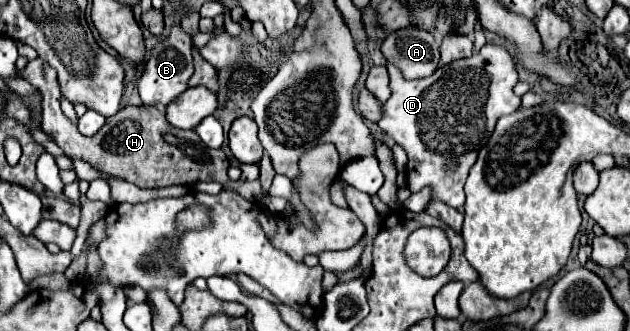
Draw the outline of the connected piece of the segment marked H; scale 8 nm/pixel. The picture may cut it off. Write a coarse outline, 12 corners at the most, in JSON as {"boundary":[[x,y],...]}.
{"boundary":[[54,68],[22,78],[42,94],[42,130],[70,158],[138,188],[230,182],[228,158],[160,106],[124,106],[94,136],[60,110]]}

